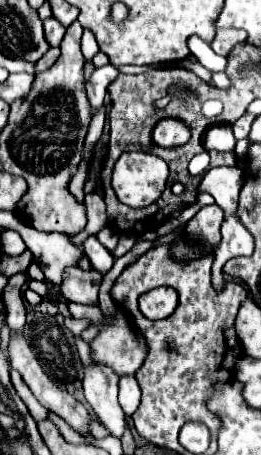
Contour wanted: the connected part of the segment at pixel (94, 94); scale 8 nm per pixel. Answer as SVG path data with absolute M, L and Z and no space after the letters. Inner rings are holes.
M105 65L105 67L99 67L93 71L91 79L87 81L87 97L89 97L89 103L91 103L91 109L93 109L93 115L99 111L99 107L103 105L103 99L105 99L105 91L107 91L107 85L119 75L119 69L113 67L113 65Z

